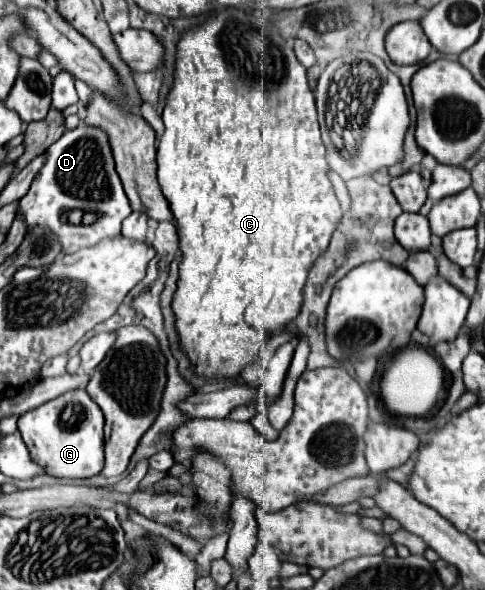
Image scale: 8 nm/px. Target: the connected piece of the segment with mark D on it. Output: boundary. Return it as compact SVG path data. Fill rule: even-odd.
M80 124L78 128L64 132L62 138L58 138L46 150L46 162L34 178L28 194L18 202L16 210L16 214L24 218L28 230L36 226L48 228L62 244L62 254L72 254L82 248L94 246L100 240L120 236L122 220L130 216L130 212L132 208L128 196L124 194L122 182L114 170L114 158L106 134L100 128L86 124ZM74 208L80 208L84 212L94 212L98 208L100 212L96 214L100 218L90 226L74 226L68 222L68 212Z

